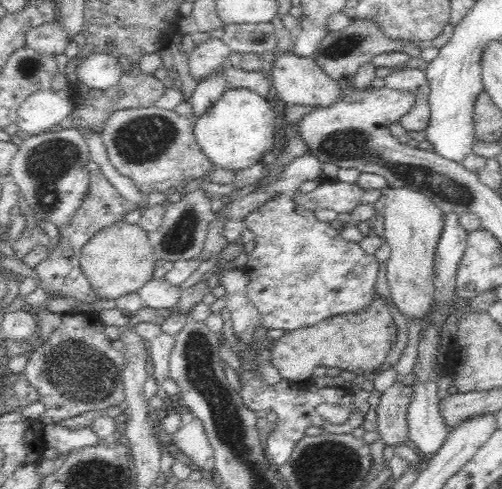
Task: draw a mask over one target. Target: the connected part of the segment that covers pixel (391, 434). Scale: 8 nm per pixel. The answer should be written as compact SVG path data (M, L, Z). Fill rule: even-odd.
M396 382L381 393L379 406L376 407L377 431L383 447L391 447L393 455L398 457L397 449L409 443L406 411L410 397L412 397L412 388Z

